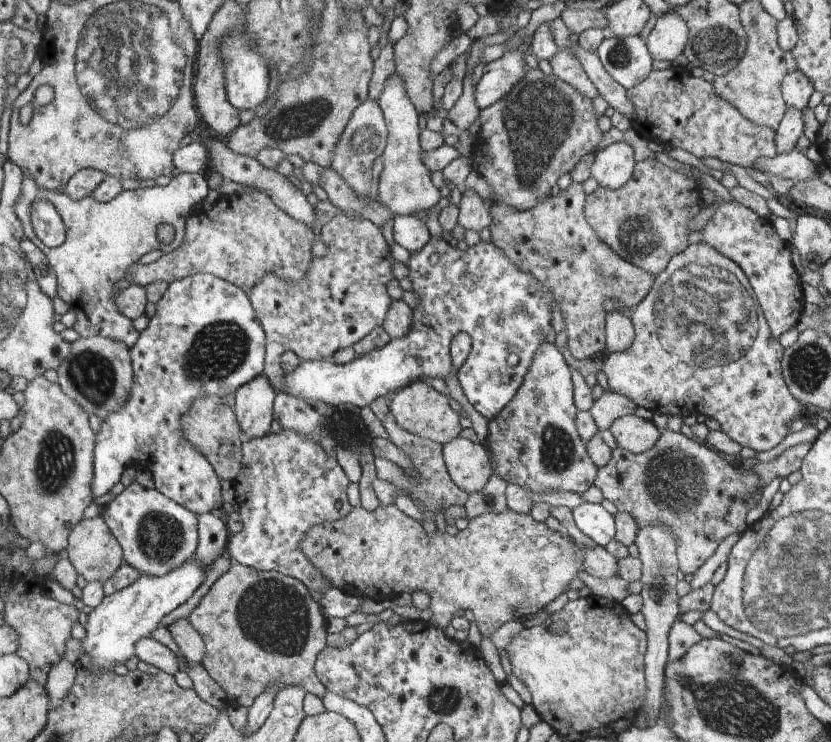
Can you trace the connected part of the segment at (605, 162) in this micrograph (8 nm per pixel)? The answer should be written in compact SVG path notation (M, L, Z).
M628 142L612 143L595 153L591 176L600 187L616 190L630 180L636 163L634 149Z

